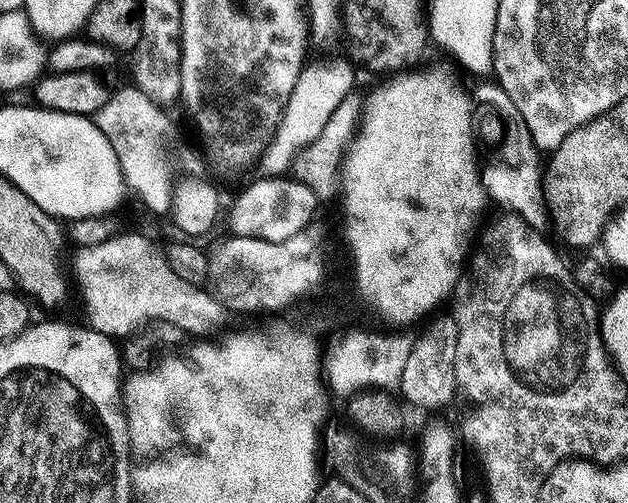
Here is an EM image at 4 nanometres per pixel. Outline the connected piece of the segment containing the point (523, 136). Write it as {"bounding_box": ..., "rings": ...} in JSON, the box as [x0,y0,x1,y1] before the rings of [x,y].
{"bounding_box":[475,81,544,212],"rings":[[[482,81],[476,91],[475,100],[492,107],[497,115],[506,124],[504,127],[504,141],[500,147],[500,153],[496,161],[491,165],[486,164],[481,168],[482,186],[485,187],[487,196],[502,205],[500,207],[512,210],[513,212],[527,212],[528,205],[534,205],[543,198],[542,183],[544,180],[544,163],[541,152],[535,147],[528,131],[524,117],[517,110],[508,93],[494,81]]]}

